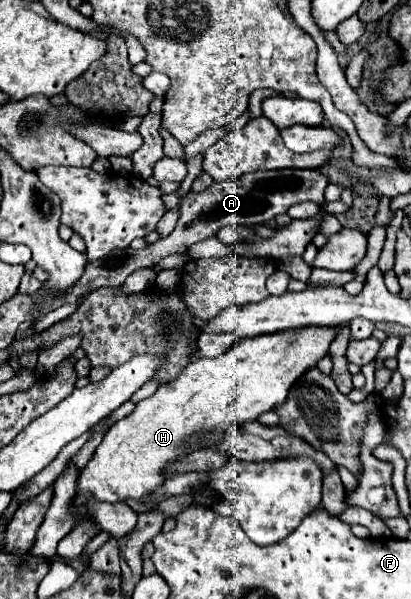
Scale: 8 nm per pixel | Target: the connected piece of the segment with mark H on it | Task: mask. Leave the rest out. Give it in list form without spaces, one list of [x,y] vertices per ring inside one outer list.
[[[336,327],[288,329],[286,333],[238,341],[216,359],[196,357],[178,379],[136,403],[134,411],[116,421],[104,435],[76,481],[76,497],[72,499],[74,525],[94,523],[88,515],[88,503],[76,503],[82,493],[88,493],[98,503],[126,503],[130,499],[142,503],[172,477],[166,473],[170,463],[196,449],[220,443],[232,425],[256,421],[262,413],[282,405],[290,385],[328,353],[336,333]]]

